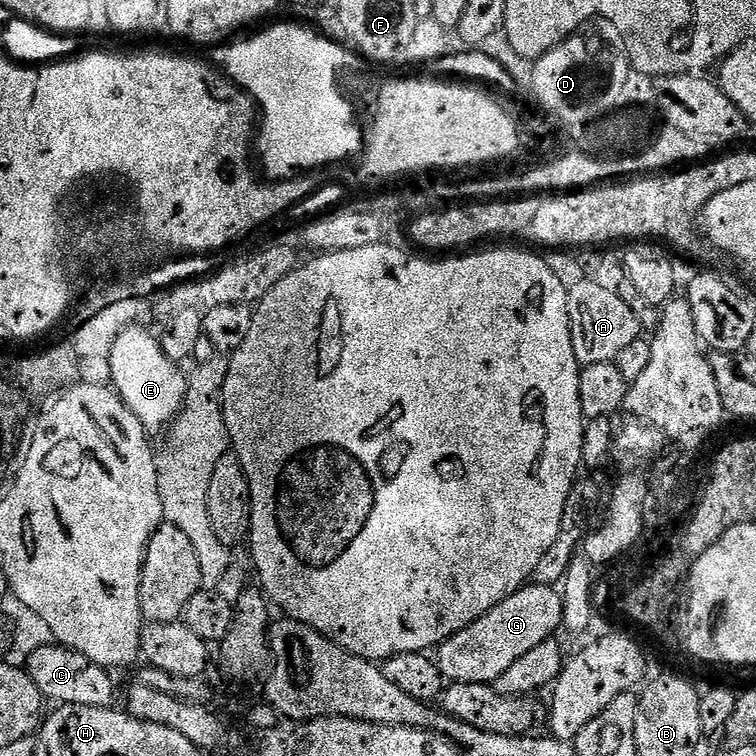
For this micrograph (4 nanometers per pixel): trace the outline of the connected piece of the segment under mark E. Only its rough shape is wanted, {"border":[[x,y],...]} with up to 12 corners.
{"border":[[135,322],[108,355],[110,384],[155,434],[183,408],[189,377]]}

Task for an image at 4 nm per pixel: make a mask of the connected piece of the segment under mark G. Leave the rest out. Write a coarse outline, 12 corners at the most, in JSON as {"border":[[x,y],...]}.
{"border":[[529,583],[439,645],[445,681],[493,685],[553,639],[563,598]]}

